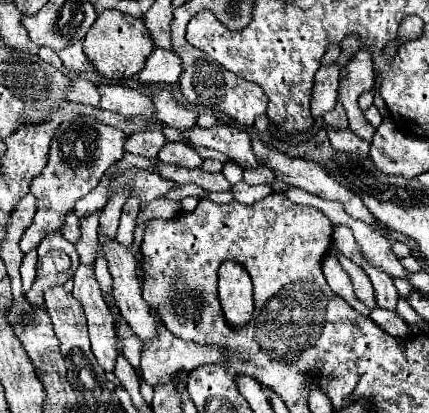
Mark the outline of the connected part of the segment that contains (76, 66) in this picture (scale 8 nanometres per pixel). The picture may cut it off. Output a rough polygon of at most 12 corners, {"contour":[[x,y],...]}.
{"contour":[[73,43],[59,51],[63,67],[73,73],[93,69],[83,45]]}

